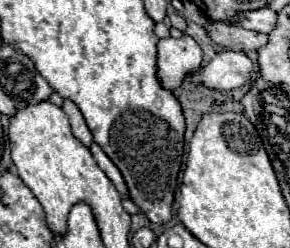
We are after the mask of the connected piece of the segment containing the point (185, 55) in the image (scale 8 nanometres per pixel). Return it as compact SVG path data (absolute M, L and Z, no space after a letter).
M187 34L181 38L165 38L157 44L157 76L161 84L175 90L187 76L187 72L201 66L201 46Z

